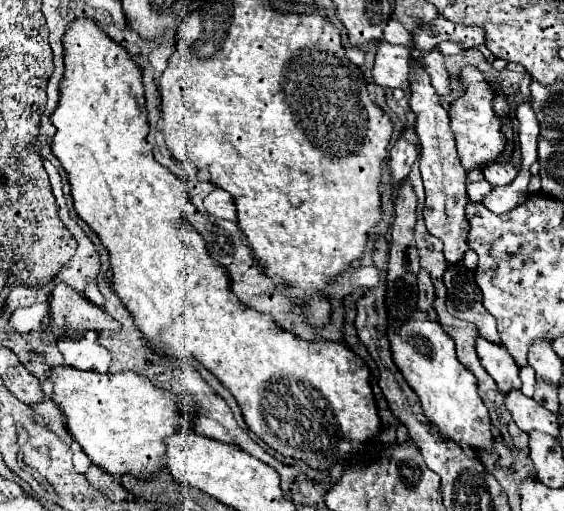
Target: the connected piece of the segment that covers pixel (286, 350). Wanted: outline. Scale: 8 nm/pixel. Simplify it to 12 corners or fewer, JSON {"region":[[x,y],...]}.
{"region":[[64,34],[52,152],[152,350],[282,456],[380,434],[368,366],[236,300],[152,156],[142,72]]}

